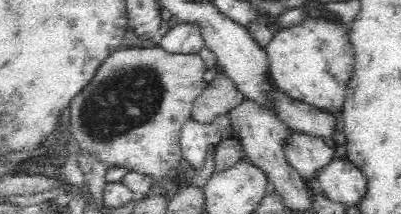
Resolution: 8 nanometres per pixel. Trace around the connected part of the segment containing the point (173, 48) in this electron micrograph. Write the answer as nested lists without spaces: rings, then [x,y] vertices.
[[[178,23],[157,40],[169,53],[198,53],[204,46],[200,27],[194,23]]]

